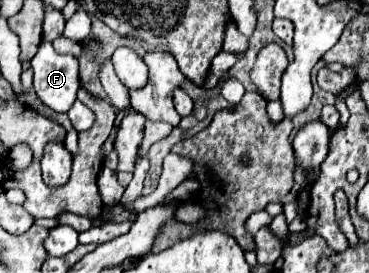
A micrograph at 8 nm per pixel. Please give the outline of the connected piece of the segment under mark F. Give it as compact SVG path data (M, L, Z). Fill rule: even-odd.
M42 41L36 57L31 60L34 69L34 91L40 101L56 113L66 113L80 91L78 59L74 55L56 53L52 43Z

